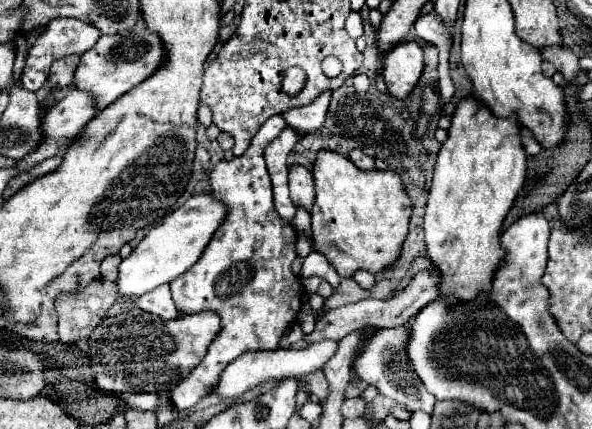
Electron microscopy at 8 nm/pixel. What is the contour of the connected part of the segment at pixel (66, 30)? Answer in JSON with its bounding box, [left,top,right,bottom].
[21,17,101,91]

